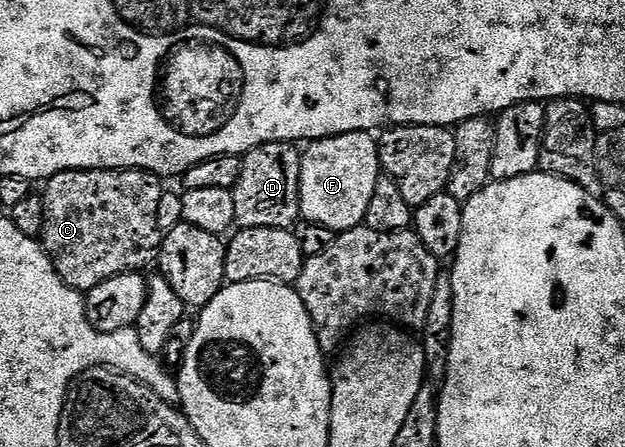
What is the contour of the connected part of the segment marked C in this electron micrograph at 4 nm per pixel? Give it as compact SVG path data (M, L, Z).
M65 170L52 176L41 191L43 202L42 249L52 260L60 280L73 290L88 292L112 276L145 271L162 249L164 231L158 227L156 211L164 192L159 175L146 170Z

